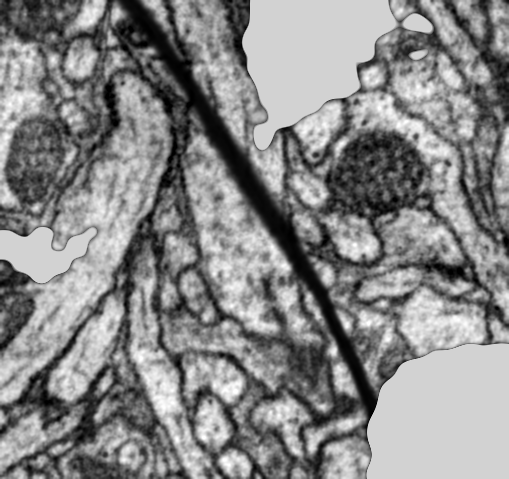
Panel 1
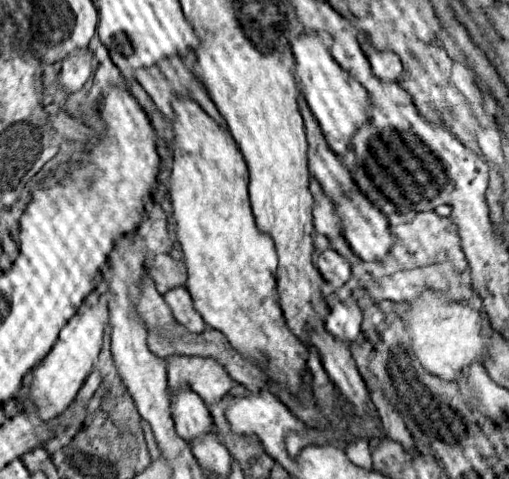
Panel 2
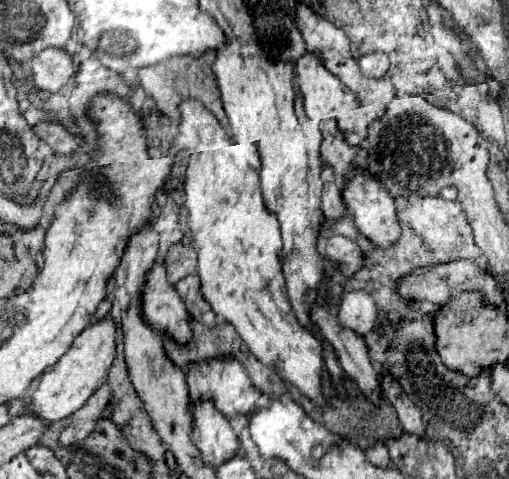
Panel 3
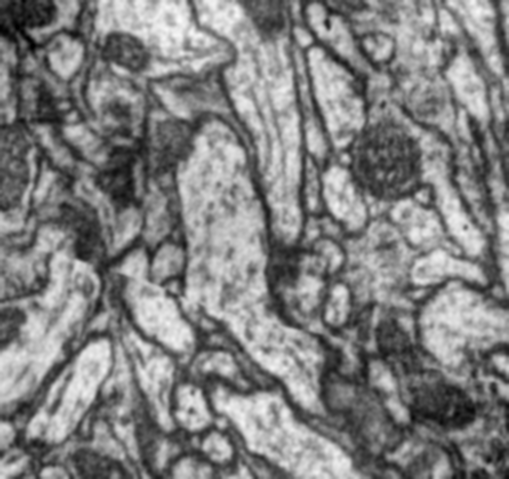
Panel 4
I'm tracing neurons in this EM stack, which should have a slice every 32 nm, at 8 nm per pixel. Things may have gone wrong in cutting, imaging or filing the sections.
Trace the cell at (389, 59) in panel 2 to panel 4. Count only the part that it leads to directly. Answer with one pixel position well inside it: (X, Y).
(380, 48)

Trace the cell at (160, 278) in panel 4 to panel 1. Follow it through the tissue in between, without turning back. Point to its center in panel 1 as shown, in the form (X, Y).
(177, 254)

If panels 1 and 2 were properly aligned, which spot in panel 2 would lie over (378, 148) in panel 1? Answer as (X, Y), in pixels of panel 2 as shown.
(403, 147)

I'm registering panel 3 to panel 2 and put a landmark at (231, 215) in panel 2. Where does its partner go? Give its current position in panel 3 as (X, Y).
(240, 200)

